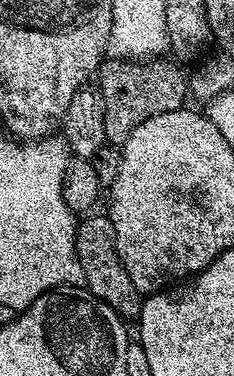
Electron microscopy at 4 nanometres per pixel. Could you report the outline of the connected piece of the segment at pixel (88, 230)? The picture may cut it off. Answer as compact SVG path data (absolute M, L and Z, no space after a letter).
M93 213L82 218L85 220L82 223L80 220L75 227L75 253L79 265L83 265L84 286L87 288L88 294L115 308L122 319L126 321L136 320L141 313L143 296L140 291L135 289L135 285L119 257L115 229L111 225L108 214L97 214Z

